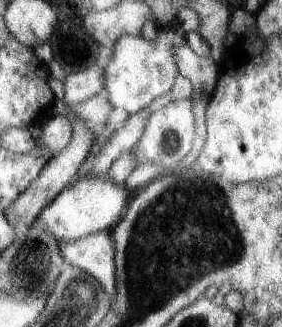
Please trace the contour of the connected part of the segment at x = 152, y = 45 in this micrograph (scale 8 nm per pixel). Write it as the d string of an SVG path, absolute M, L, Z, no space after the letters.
M181 27L158 29L155 41L146 41L139 36L125 34L115 42L113 59L104 68L105 91L113 108L125 109L129 115L147 108L157 97L171 91L179 74L172 47L186 41L185 31Z

